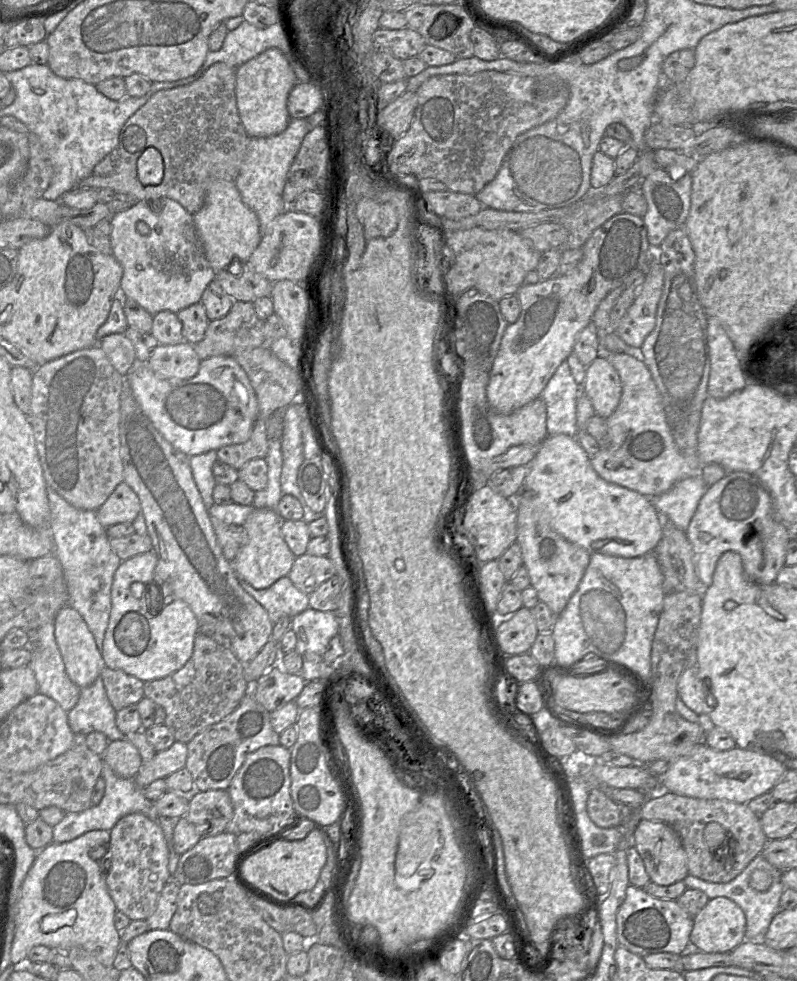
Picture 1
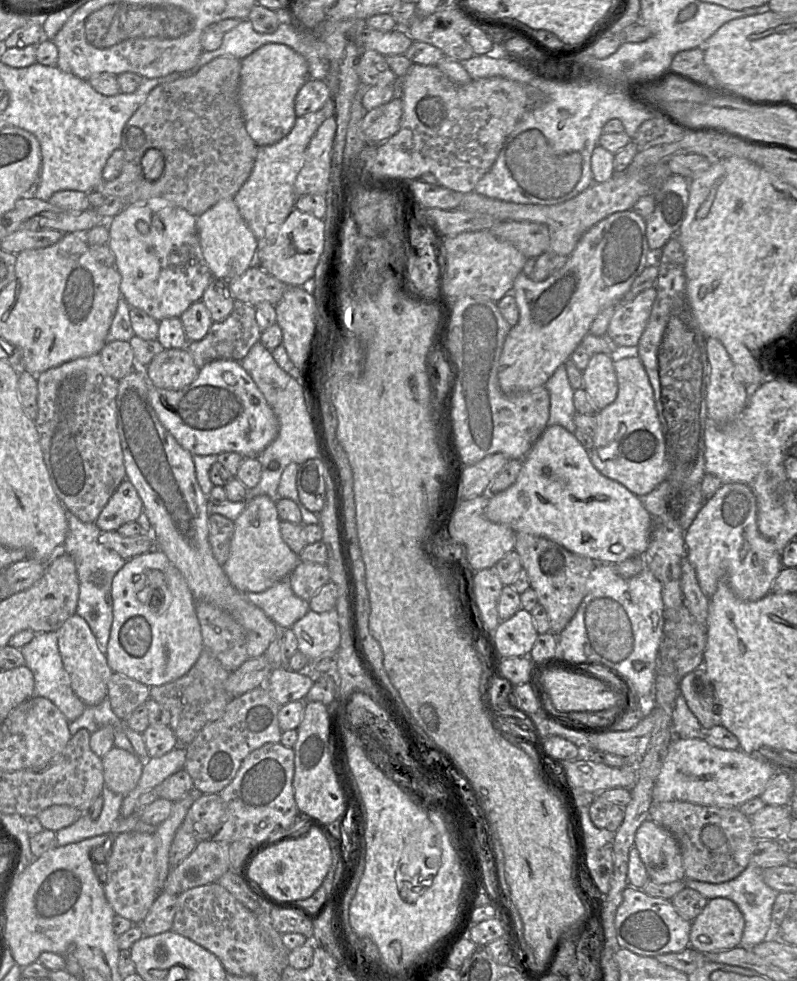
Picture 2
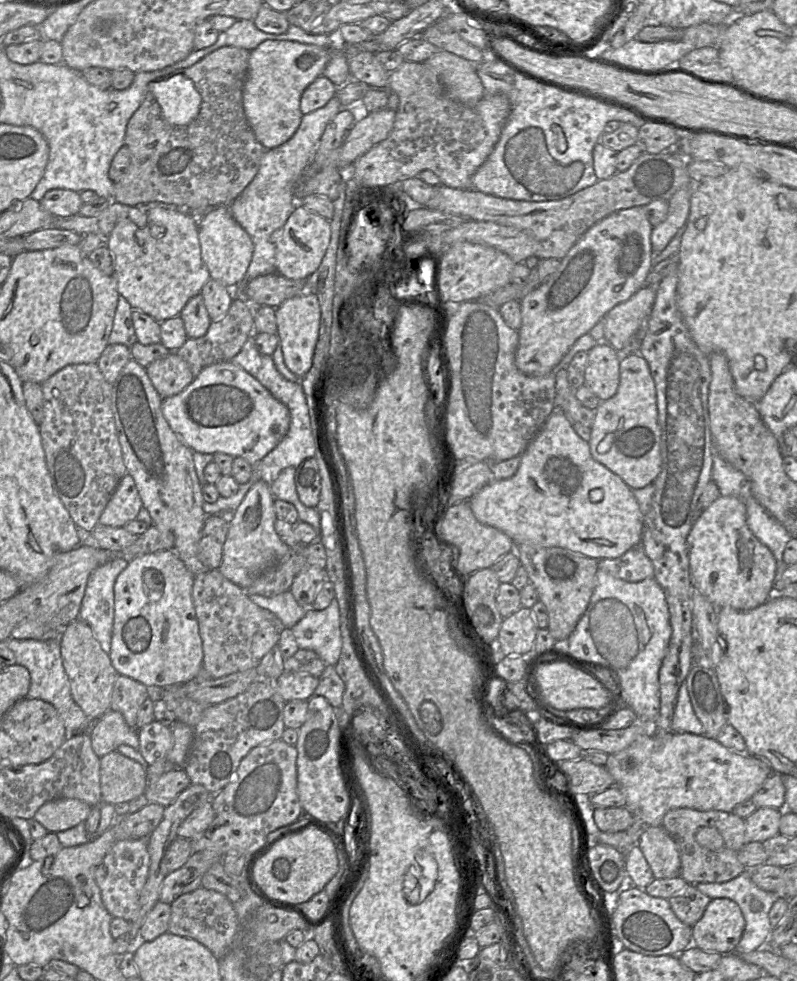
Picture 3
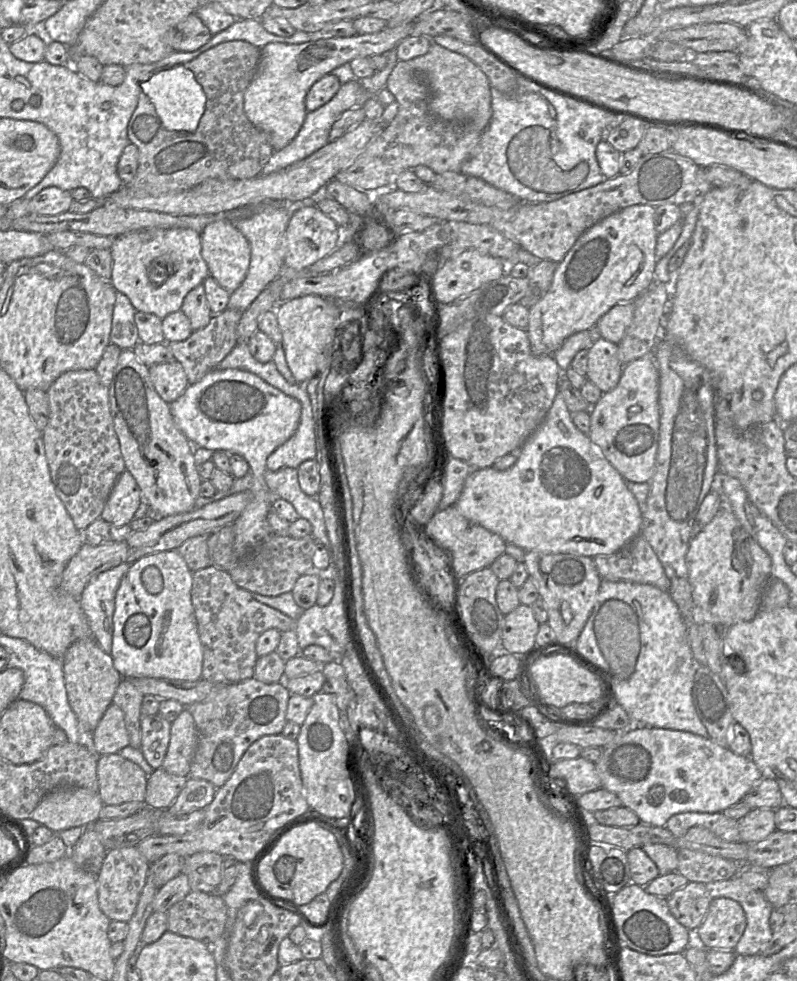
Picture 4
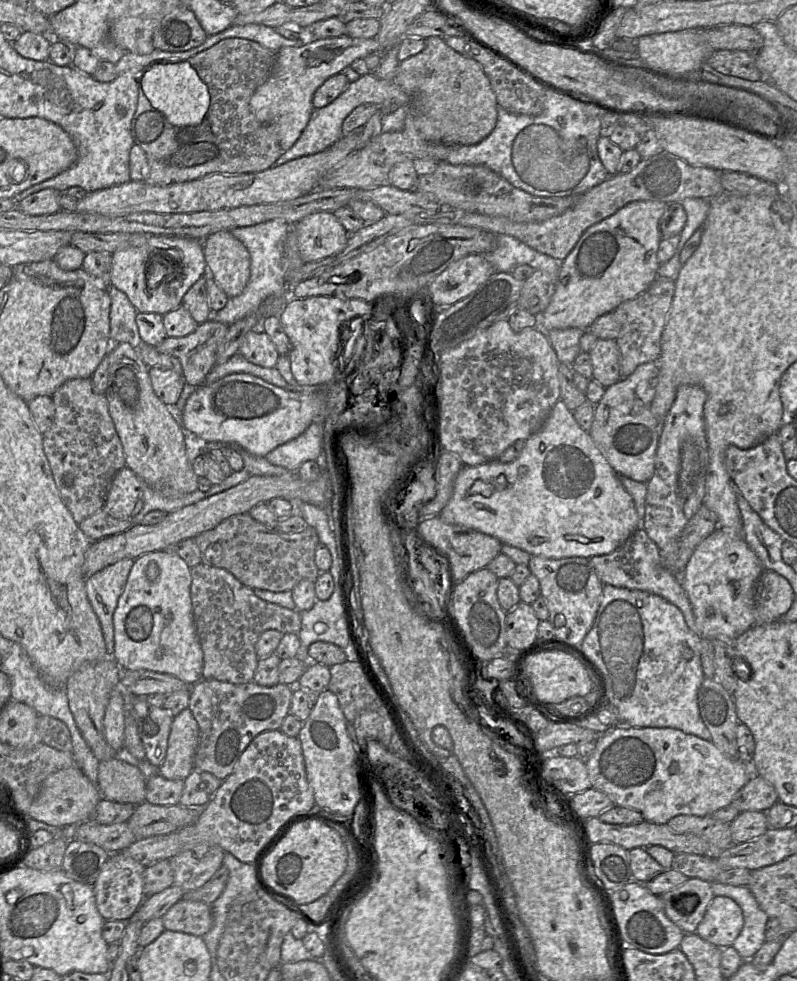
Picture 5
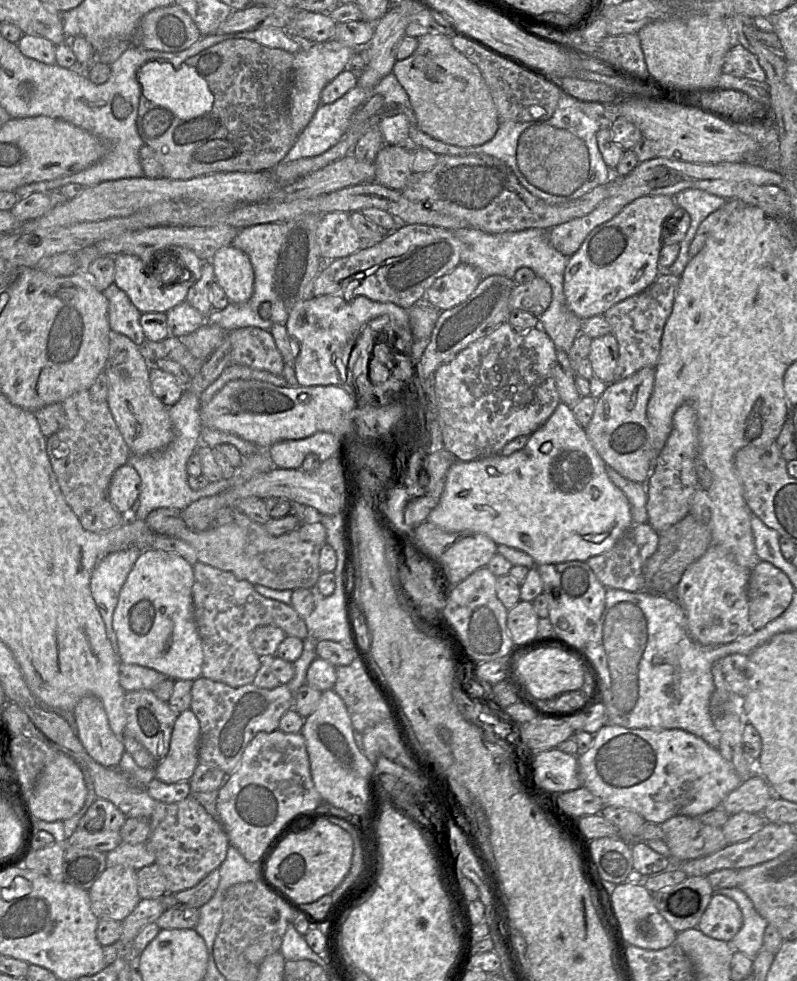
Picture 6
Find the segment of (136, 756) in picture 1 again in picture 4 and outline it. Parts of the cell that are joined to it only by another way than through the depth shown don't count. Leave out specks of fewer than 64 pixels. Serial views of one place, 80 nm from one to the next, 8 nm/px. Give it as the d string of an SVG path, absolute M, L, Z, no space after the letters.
M119 753L98 757L97 777L104 805L145 801L148 775Z

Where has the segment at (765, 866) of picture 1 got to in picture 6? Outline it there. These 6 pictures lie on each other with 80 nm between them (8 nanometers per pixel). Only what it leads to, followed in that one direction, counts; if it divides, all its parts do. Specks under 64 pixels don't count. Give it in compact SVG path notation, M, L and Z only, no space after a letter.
M721 888L715 893L738 904L742 913L742 926L730 943L734 950L754 958L763 949L763 937L768 922L757 912L751 899L740 888Z

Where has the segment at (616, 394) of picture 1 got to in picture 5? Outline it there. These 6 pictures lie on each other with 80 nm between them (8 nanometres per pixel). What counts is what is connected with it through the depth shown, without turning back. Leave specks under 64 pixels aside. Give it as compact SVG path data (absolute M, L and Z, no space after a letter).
M598 338L588 352L592 364L592 379L605 389L620 378L620 350L616 340Z

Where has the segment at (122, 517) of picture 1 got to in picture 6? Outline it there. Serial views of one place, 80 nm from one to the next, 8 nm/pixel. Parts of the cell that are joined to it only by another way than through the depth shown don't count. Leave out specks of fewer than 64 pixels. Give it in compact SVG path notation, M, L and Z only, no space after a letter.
M127 462L112 475L107 490L110 503L122 515L128 515L141 492L141 478Z

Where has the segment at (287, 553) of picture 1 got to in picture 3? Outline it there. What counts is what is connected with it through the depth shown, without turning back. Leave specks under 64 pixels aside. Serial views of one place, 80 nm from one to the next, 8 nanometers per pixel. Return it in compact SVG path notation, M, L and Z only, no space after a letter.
M258 480L246 493L239 507L228 516L229 529L218 570L225 578L242 589L248 588L262 572L289 552L290 547L275 531L277 516L274 500L270 485L263 480Z

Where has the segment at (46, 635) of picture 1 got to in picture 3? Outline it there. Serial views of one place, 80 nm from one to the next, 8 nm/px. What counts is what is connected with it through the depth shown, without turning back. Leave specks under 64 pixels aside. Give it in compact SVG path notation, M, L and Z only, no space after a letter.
M9 637L5 642L13 651L16 664L24 666L30 673L30 687L26 697L52 704L67 730L67 738L78 733L89 733L95 720L90 719L72 697L70 682L62 662L59 639L17 640Z

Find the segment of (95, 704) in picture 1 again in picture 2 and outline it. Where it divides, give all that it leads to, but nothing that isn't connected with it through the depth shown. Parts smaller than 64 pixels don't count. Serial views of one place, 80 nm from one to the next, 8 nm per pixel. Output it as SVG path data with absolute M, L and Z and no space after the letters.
M108 696L98 705L86 706L77 719L69 722L69 731L71 735L80 729L93 733L105 725L111 725L114 728L114 746L136 754L125 734L124 721L113 712Z

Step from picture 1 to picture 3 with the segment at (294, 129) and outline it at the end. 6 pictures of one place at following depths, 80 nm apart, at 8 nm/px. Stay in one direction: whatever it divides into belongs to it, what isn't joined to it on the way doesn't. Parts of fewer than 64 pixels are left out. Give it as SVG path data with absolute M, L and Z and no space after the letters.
M335 95L322 108L303 115L297 131L287 142L276 148L266 150L254 179L229 205L233 218L249 234L254 245L253 256L241 286L255 277L276 273L276 245L281 237L285 223L297 206L297 201L295 200L294 195L296 183L300 179L303 171L314 161L321 137L327 124L343 109L343 105L341 104L339 98Z

